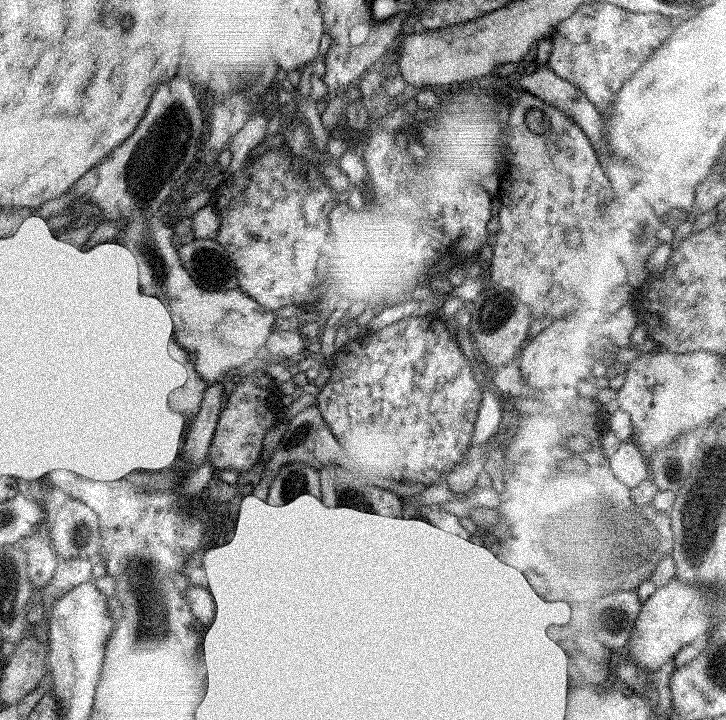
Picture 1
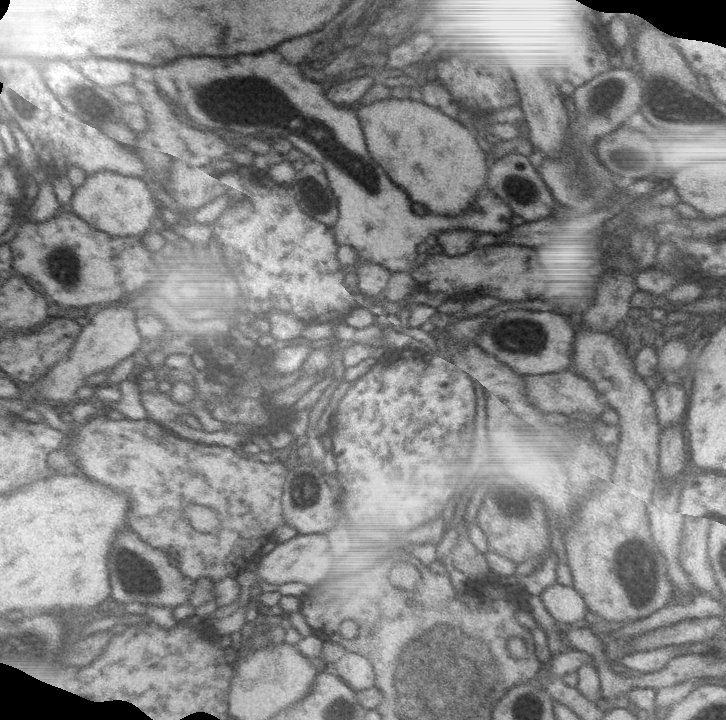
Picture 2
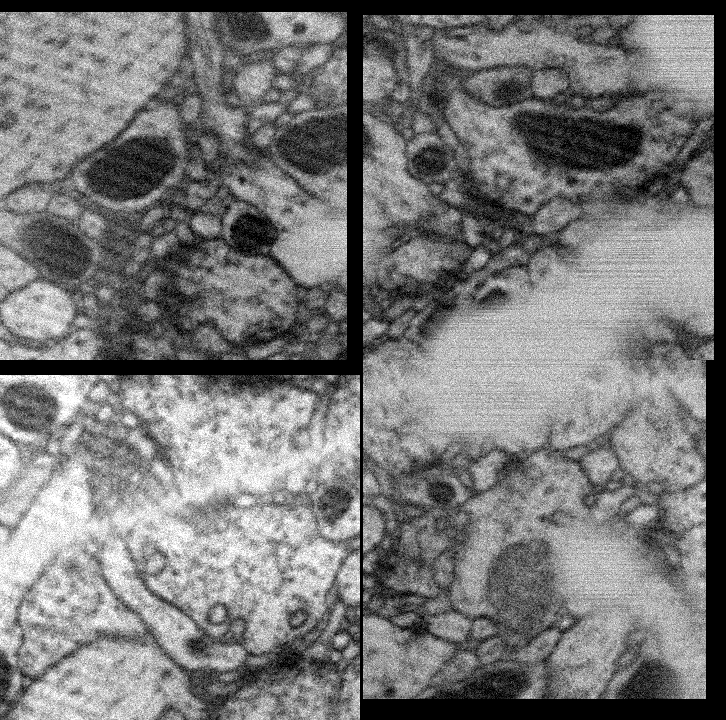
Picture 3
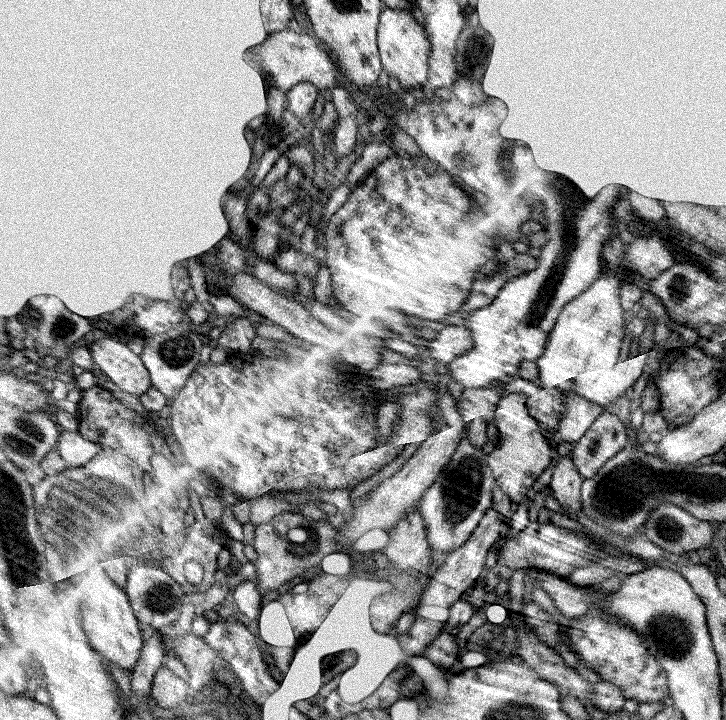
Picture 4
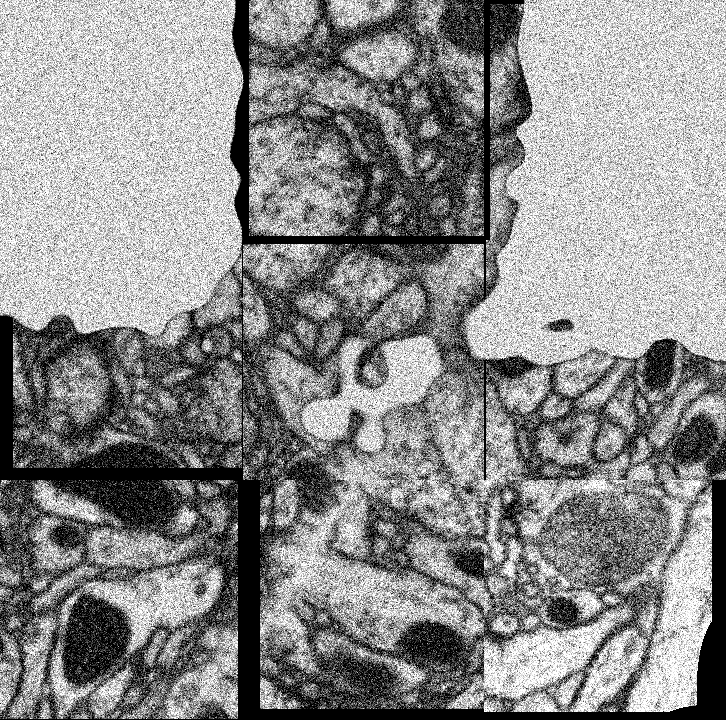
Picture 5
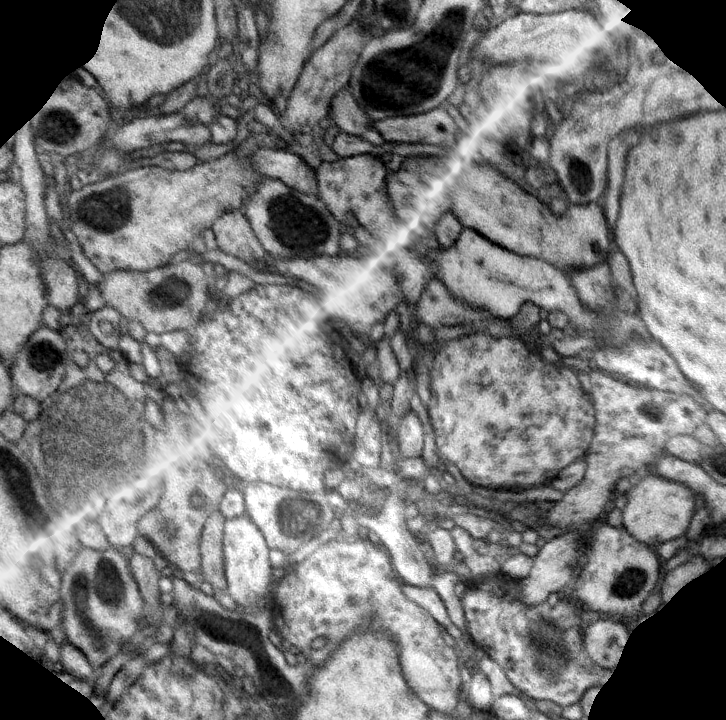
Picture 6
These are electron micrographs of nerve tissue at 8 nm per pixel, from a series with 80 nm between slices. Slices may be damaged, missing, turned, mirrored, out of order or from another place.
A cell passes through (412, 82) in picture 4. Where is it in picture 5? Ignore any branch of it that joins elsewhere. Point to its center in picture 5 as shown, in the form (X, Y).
(280, 15)

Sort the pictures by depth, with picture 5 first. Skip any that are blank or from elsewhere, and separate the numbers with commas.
5, 6, 4, 2, 1, 3

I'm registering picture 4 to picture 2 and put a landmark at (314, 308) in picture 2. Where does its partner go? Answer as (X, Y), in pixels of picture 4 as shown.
(354, 294)

